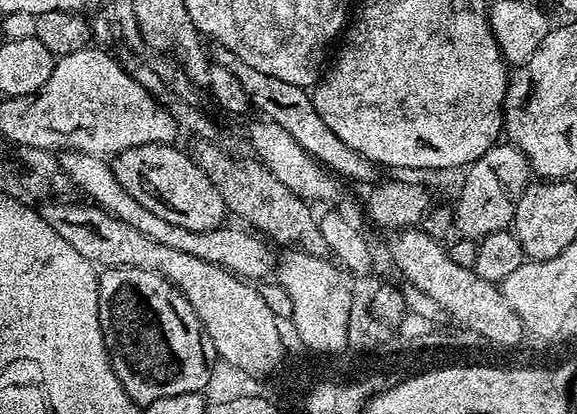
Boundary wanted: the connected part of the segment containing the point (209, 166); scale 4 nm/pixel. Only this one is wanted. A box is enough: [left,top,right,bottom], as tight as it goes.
[189,138,333,260]

